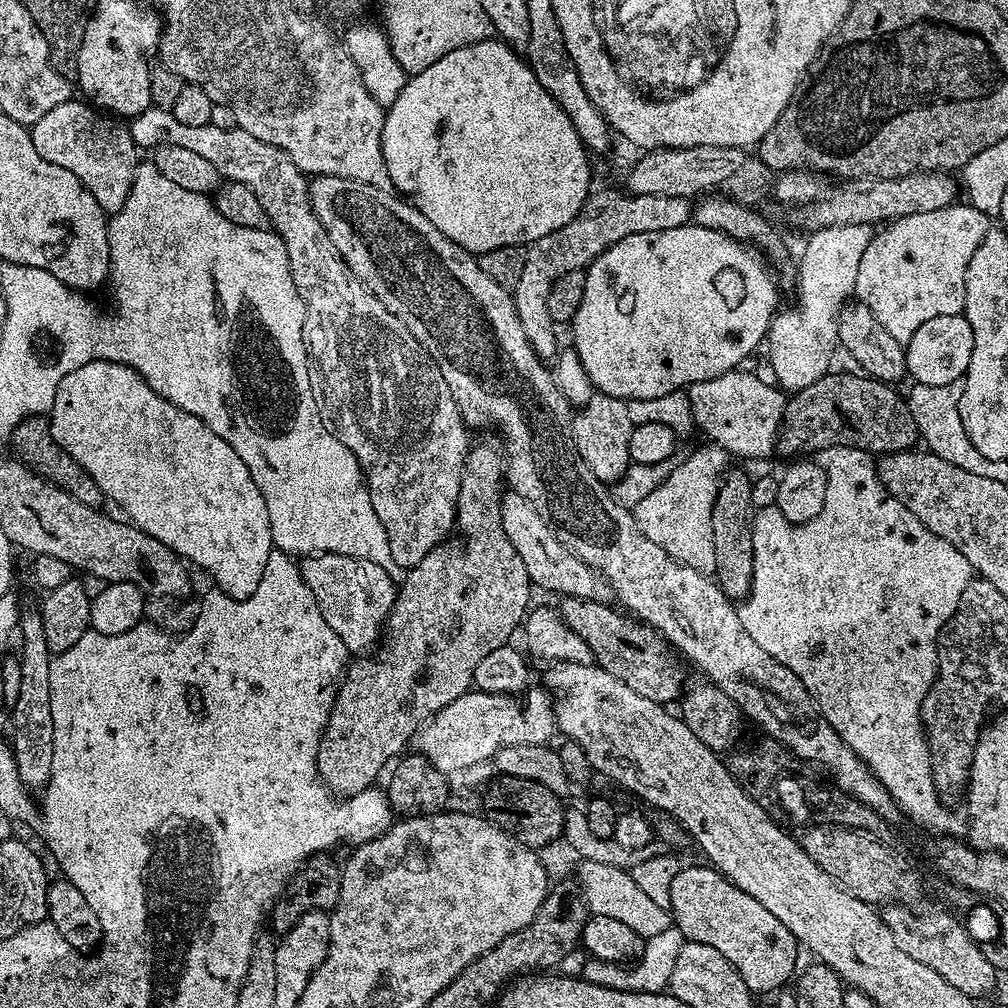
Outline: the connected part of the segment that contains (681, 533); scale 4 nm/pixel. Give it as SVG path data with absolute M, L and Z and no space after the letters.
M704 442L687 457L634 509L637 526L650 538L658 542L679 564L690 566L705 574L715 573L714 529L710 527L710 514L714 510L714 498L718 494L720 477L730 464L730 453L717 443Z

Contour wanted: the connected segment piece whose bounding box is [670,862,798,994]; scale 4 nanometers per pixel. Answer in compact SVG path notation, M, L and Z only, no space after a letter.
M707 863L681 866L670 885L672 904L670 911L675 931L683 934L685 941L693 940L702 946L714 946L718 954L726 957L742 974L742 982L753 994L776 994L793 979L798 945L794 934L766 910L746 890L738 890L715 868Z

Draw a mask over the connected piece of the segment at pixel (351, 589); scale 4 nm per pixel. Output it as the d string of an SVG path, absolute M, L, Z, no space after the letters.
M321 552L303 557L299 565L308 594L316 603L316 611L322 614L341 645L352 654L367 653L364 652L367 648L375 649L398 595L397 581L392 580L382 566L374 566L374 562L342 554Z

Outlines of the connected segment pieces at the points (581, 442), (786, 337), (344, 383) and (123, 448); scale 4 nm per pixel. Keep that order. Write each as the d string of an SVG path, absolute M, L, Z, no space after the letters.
M596 392L592 395L590 402L583 405L572 417L572 445L575 446L582 462L590 466L594 478L598 478L605 486L611 486L617 480L621 480L632 464L628 443L633 427L634 422L630 418L627 403L607 396L605 392Z
M847 224L846 226L826 226L825 228L817 228L811 233L812 236L804 244L804 253L800 256L800 268L798 264L798 271L794 276L794 285L796 284L796 308L788 308L777 311L776 315L772 317L770 326L768 327L768 335L766 337L766 349L768 348L768 364L772 367L772 372L776 375L775 383L779 385L785 393L795 394L801 392L806 386L810 386L810 382L818 382L818 378L828 375L830 365L828 363L832 360L832 347L837 347L838 341L835 337L836 326L841 309L844 305L853 299L856 291L856 279L858 278L858 262L862 262L862 254L866 254L866 246L871 242L874 235L873 225L870 224Z
M148 107L144 112L133 117L130 120L130 131L137 149L155 150L164 144L182 146L185 150L190 150L193 154L206 158L206 162L211 162L214 165L214 170L218 170L225 181L237 180L242 182L242 186L250 186L250 190L254 190L254 198L258 198L258 202L262 202L262 210L266 210L269 225L274 229L276 235L282 238L282 242L286 246L292 281L296 287L296 293L304 303L304 345L308 351L310 386L316 404L320 407L320 414L335 432L336 437L352 451L354 458L359 462L360 469L364 472L364 484L368 488L370 502L374 506L374 514L378 514L378 522L382 522L382 530L386 530L386 538L390 542L390 554L394 554L394 562L398 562L398 566L405 570L415 568L418 562L422 562L422 558L426 558L426 554L430 554L432 548L437 548L439 544L445 543L447 536L444 535L448 531L453 531L456 522L456 503L464 477L464 457L468 455L470 447L469 429L466 427L464 419L460 417L458 406L450 394L450 386L446 386L446 378L442 378L442 370L434 362L432 355L421 346L418 338L414 338L414 334L410 334L410 330L406 330L406 326L402 326L402 322L398 322L398 318L394 318L394 314L390 314L390 310L386 310L386 306L382 306L382 302L378 302L376 295L349 270L344 259L338 254L338 250L334 250L334 242L330 242L330 234L326 234L322 222L312 209L312 203L308 197L309 181L306 179L305 173L301 172L298 166L294 166L294 162L285 152L254 138L254 134L246 134L241 128L219 128L213 124L186 126L182 122L178 122L178 118L174 118L171 111L167 112L154 107Z
M95 360L76 365L74 370L70 370L66 374L66 378L62 378L58 382L58 394L52 396L50 423L54 442L58 442L58 446L62 446L62 450L66 450L66 454L70 454L70 458L74 458L74 462L78 462L78 466L82 466L82 470L86 470L86 474L90 474L90 478L94 478L94 482L98 482L101 493L107 499L109 496L125 512L121 513L129 524L150 534L150 538L158 538L158 542L162 542L162 546L166 546L171 552L176 553L189 565L197 564L220 587L217 589L223 595L230 596L237 602L243 602L247 596L254 594L254 590L259 589L258 582L262 582L262 574L268 571L268 560L274 554L270 534L270 514L266 514L266 502L262 502L262 490L258 490L254 478L250 478L250 470L246 466L246 462L242 462L242 458L238 458L238 454L234 454L234 446L230 446L230 442L218 438L218 434L214 434L214 430L210 430L210 426L206 426L206 422L194 418L194 414L186 414L186 410L166 402L166 398L162 398L162 394L150 390L147 382L133 368L127 368L118 362L109 360Z

